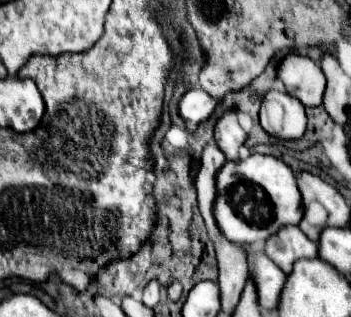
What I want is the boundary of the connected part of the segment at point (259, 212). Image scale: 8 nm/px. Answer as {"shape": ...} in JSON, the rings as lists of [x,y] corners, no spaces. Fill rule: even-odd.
{"shape":[[[253,154],[247,160],[227,162],[217,174],[215,218],[223,234],[235,244],[261,248],[265,240],[273,236],[277,230],[291,224],[297,226],[303,218],[301,208],[303,208],[301,192],[297,188],[295,174],[279,158]],[[259,226],[265,226],[265,228],[259,230]]]}

